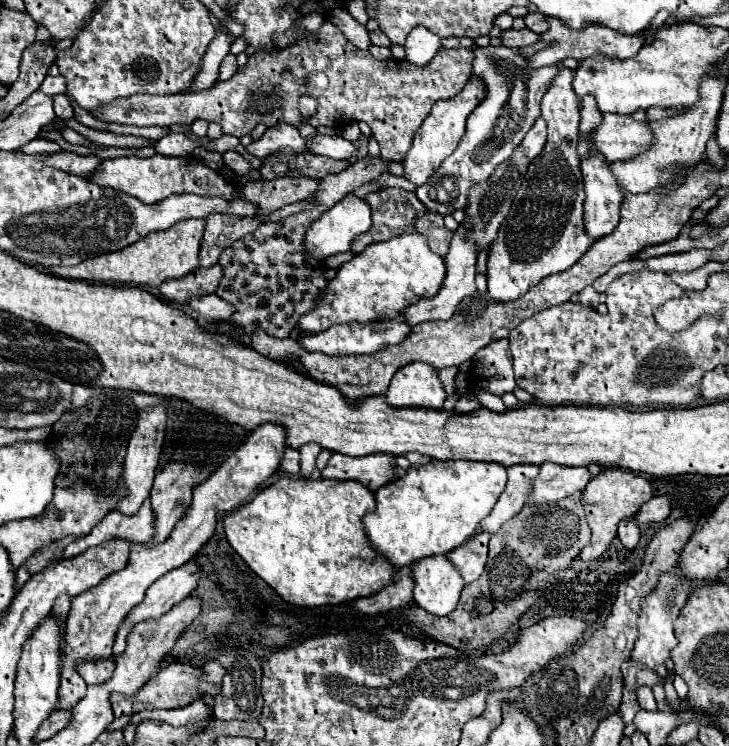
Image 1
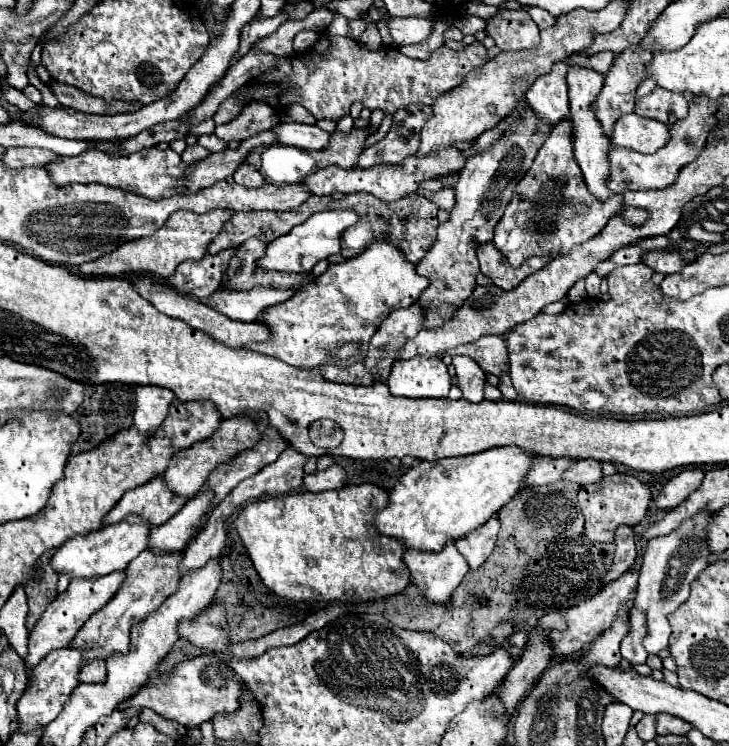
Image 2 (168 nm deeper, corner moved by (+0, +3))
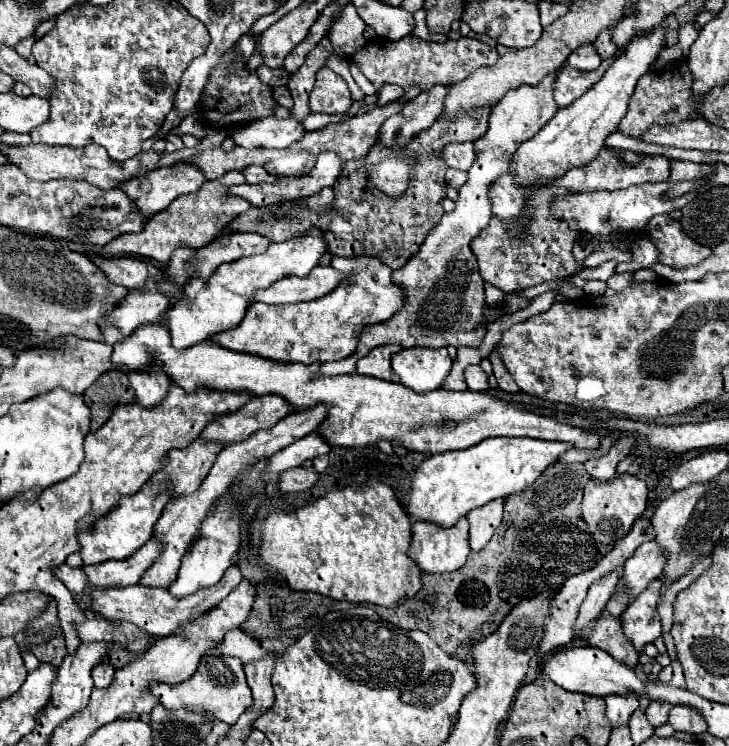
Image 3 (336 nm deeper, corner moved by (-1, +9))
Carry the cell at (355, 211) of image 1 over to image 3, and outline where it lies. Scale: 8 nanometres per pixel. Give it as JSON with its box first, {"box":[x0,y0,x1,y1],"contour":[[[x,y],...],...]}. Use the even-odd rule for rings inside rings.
{"box":[166,227,328,347],"contour":[[[310,227],[310,231],[306,231],[304,235],[286,239],[282,243],[270,243],[266,253],[220,265],[208,281],[190,279],[184,285],[184,299],[166,311],[172,345],[174,347],[192,347],[220,331],[236,327],[240,323],[240,319],[244,317],[244,313],[252,301],[252,293],[256,289],[268,287],[270,283],[284,279],[288,275],[306,277],[310,273],[310,269],[320,263],[320,257],[326,251],[328,251],[328,245],[324,243],[320,229]]]}

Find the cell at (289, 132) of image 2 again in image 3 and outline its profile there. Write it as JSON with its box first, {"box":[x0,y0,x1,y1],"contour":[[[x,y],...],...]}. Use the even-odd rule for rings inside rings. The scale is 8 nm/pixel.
{"box":[230,117,306,149],"contour":[[[266,117],[266,119],[252,121],[250,125],[242,127],[230,137],[238,145],[248,147],[248,149],[254,149],[254,147],[286,149],[288,145],[300,141],[304,135],[306,135],[306,129],[294,117],[288,117],[288,119]]]}

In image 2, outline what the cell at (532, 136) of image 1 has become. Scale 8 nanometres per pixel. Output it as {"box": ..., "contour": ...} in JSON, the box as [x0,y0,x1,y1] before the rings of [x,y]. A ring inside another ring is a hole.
{"box":[525,61,569,123],"contour":[[[564,61],[555,63],[555,69],[549,75],[543,75],[535,81],[535,85],[527,91],[525,99],[531,109],[545,123],[559,123],[569,115],[569,99],[567,99],[566,73],[568,66]]]}

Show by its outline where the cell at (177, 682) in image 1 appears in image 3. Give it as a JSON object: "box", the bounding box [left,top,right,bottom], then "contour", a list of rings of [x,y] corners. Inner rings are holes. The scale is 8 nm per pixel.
{"box":[148,649,252,725],"contour":[[[218,649],[208,651],[200,659],[200,665],[190,679],[186,679],[178,685],[166,685],[166,683],[152,681],[148,689],[170,711],[176,711],[176,709],[202,711],[200,715],[214,717],[214,719],[220,719],[220,721],[230,723],[230,725],[234,725],[238,721],[238,717],[252,705],[252,691],[246,683],[246,675],[244,675],[240,659],[226,657]]]}

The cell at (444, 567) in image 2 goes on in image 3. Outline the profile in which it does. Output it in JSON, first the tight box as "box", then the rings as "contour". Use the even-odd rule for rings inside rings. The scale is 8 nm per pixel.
{"box":[408,517,470,573],"contour":[[[462,517],[454,527],[440,529],[432,523],[418,521],[412,525],[412,543],[408,549],[408,557],[420,567],[424,573],[452,573],[460,569],[470,555],[468,547],[468,521]]]}

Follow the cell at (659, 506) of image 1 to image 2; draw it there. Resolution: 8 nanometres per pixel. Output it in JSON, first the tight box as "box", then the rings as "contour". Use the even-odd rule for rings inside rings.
{"box":[655,469,705,509],"contour":[[[685,469],[679,475],[671,477],[667,485],[661,489],[659,497],[655,499],[657,509],[675,509],[679,503],[683,503],[699,485],[703,483],[705,471],[701,469]]]}

